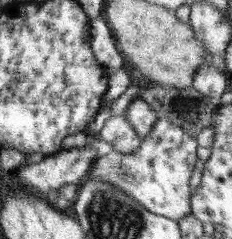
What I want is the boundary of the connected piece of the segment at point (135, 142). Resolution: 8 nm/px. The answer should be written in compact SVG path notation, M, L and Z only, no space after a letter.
M126 113L108 117L98 134L120 154L134 154L142 142L142 138L129 123Z

